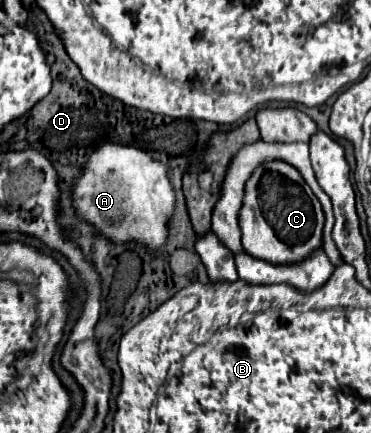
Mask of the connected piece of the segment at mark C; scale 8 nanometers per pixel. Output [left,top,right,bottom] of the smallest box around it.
[240,161,324,265]

